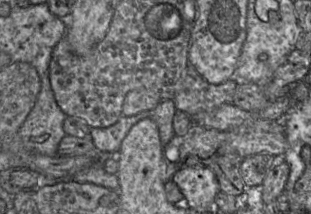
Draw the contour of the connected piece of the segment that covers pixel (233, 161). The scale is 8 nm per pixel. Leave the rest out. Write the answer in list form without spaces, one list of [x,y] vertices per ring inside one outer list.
[[[238,154],[213,155],[205,160],[203,164],[215,173],[219,191],[236,197],[246,189],[240,175],[242,161],[243,158]]]

